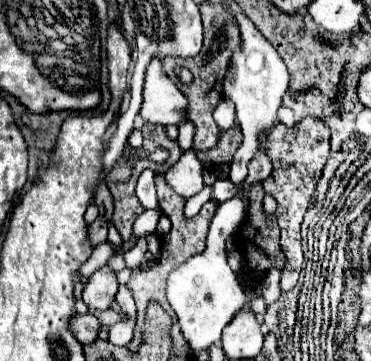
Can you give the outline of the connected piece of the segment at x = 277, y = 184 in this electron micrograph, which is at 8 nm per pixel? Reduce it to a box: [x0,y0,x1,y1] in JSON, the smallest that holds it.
[264,118,330,292]

